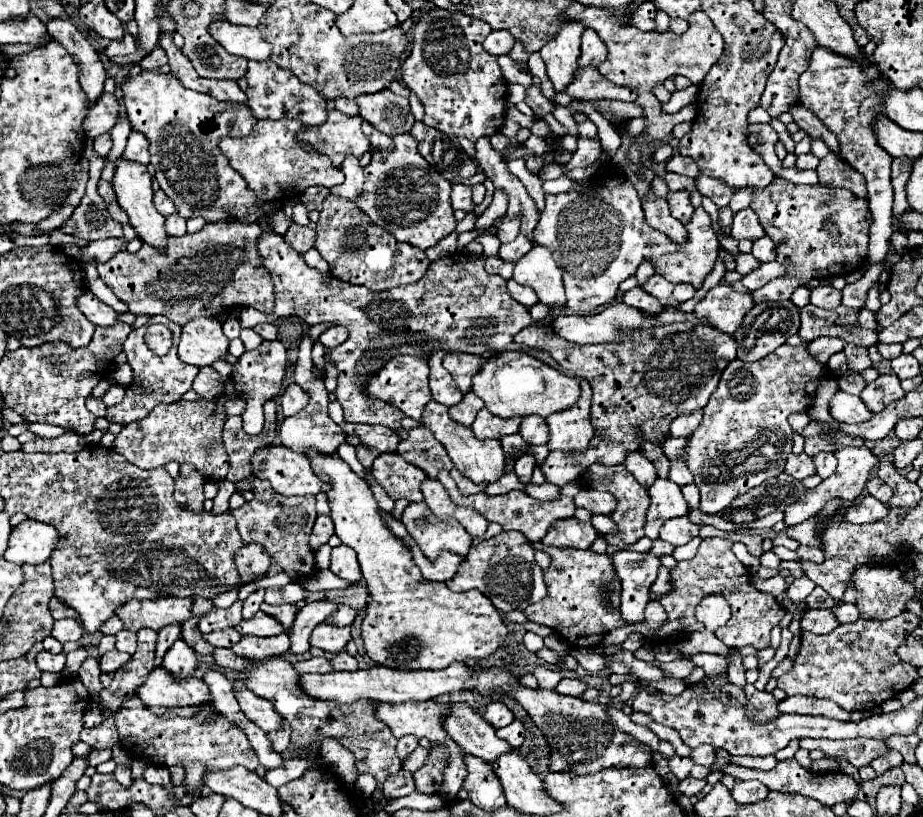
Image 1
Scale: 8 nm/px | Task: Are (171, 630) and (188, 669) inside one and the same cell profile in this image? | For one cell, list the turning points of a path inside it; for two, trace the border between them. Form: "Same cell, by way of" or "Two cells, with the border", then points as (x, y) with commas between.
Two cells, with the border (161, 666), (164, 655), (168, 652), (168, 649), (170, 649), (170, 647), (172, 647), (172, 645), (179, 638), (181, 638)

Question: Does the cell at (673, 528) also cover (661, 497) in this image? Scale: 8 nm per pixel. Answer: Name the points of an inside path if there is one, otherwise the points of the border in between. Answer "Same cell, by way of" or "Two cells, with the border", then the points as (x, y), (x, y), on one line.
Two cells, with the border (659, 538), (660, 529), (668, 519), (687, 516)

